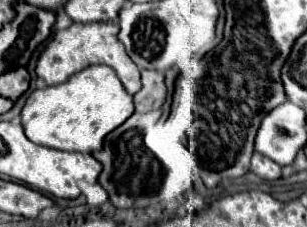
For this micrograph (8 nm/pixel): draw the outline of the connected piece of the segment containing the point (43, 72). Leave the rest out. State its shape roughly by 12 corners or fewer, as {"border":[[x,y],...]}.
{"border":[[115,22],[57,30],[37,60],[47,86],[111,66],[133,96],[139,70]]}

